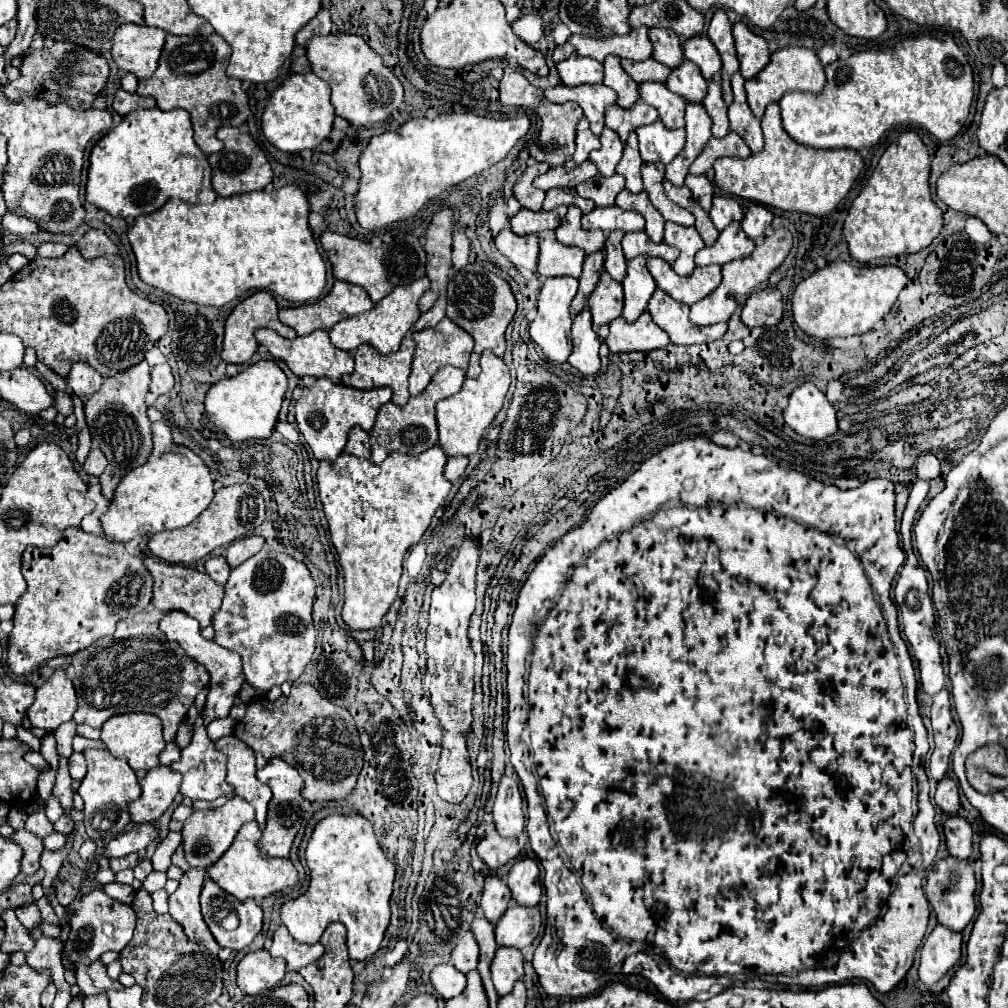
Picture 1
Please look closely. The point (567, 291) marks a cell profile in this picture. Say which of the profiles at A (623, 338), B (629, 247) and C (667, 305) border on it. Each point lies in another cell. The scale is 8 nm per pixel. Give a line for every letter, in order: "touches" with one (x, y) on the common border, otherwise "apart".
A: apart
B: apart
C: apart

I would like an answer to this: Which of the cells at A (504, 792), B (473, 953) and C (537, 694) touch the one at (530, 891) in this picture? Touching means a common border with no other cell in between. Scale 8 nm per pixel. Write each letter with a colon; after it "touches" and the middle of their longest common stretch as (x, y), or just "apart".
A: apart
B: apart
C: touches (543, 891)

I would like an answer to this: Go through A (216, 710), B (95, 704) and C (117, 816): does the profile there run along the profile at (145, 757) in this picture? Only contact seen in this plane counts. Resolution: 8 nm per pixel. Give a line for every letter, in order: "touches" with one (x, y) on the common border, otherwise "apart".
A: apart
B: touches (144, 712)
C: touches (121, 757)

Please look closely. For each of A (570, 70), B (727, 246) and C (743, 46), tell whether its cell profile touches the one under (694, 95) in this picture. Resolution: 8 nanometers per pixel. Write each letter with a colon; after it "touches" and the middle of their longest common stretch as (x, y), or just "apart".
A: apart
B: apart
C: apart

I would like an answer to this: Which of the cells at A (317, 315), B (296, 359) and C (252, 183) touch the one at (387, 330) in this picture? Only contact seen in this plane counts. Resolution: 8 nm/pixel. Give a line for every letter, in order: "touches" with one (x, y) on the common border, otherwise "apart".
A: touches (351, 316)
B: touches (336, 345)
C: apart

